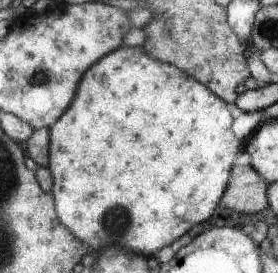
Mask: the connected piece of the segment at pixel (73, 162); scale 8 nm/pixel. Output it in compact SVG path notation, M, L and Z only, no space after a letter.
M143 45L136 47L121 46L113 53L107 54L101 61L93 64L88 72L85 72L81 86L77 90L77 96L73 100L73 106L63 114L61 120L57 120L50 128L50 154L49 167L55 176L55 194L57 214L61 214L61 222L65 222L68 230L71 230L79 240L89 242L95 250L109 246L127 246L133 252L153 256L163 246L173 244L177 238L181 238L185 232L189 232L193 226L210 220L215 210L220 206L232 178L235 168L235 158L245 150L246 143L237 138L232 130L233 114L229 104L223 98L216 96L207 86L191 78L187 72L177 66L155 60L145 52Z

